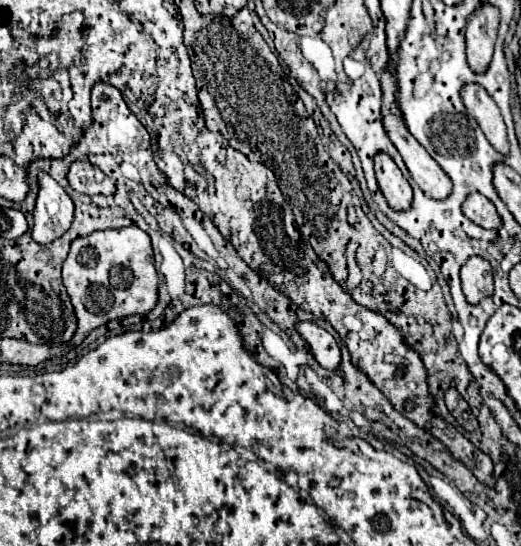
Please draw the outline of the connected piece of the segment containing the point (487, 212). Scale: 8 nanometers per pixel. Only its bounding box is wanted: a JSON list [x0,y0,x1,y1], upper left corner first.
[462,192,500,228]

